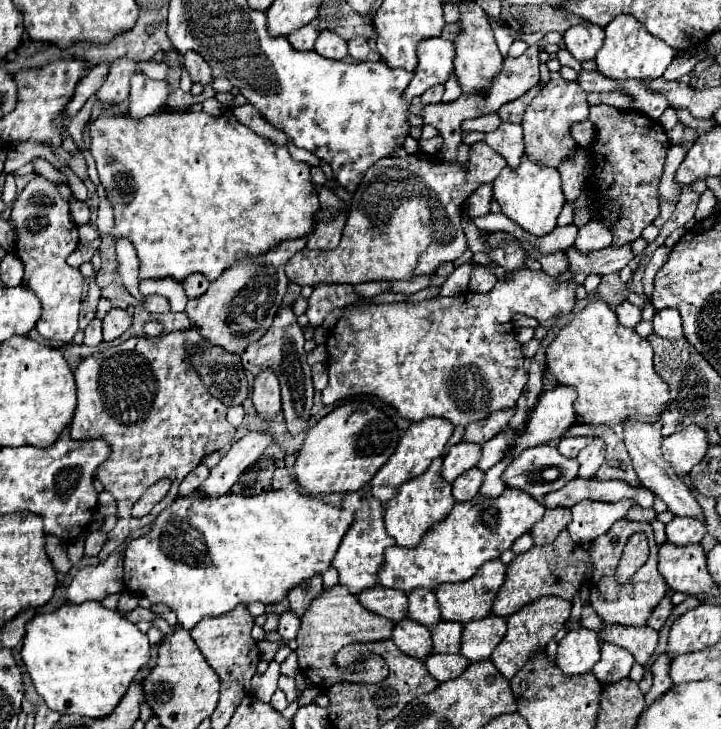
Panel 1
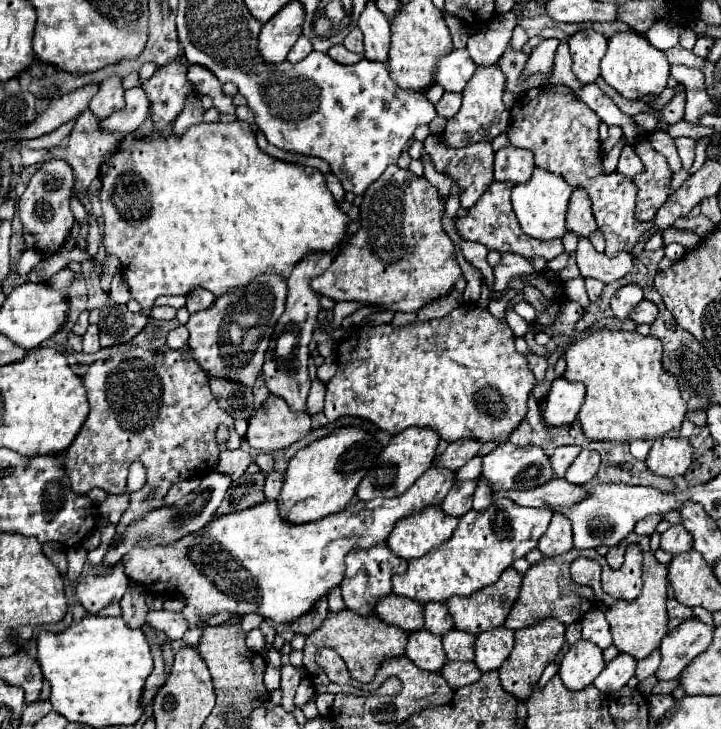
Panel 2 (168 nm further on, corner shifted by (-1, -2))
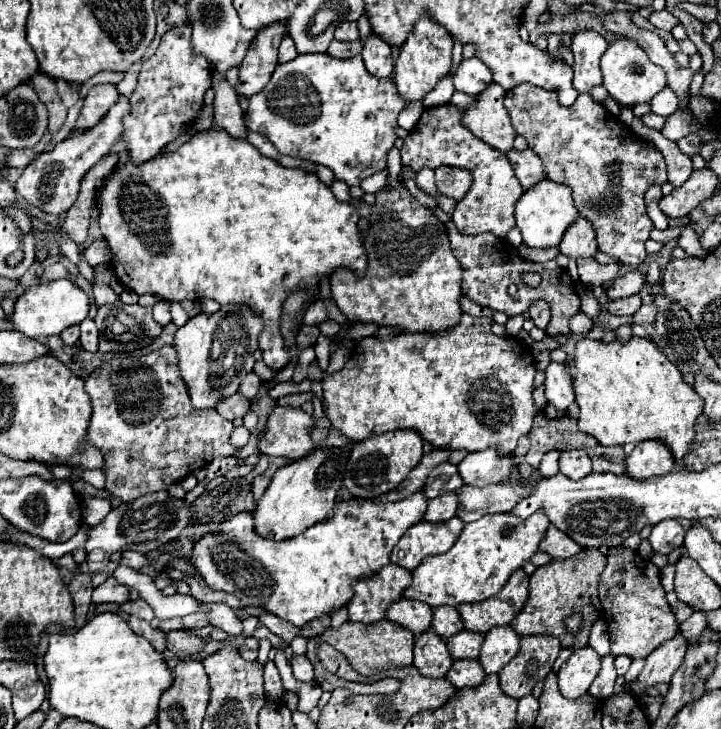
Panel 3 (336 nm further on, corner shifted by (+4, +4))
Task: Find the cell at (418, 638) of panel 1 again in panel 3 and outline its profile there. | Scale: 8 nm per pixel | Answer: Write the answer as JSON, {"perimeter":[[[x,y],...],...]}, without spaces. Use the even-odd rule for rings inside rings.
{"perimeter":[[[432,629],[420,633],[414,641],[414,667],[426,677],[444,677],[452,665],[452,657],[442,637]]]}

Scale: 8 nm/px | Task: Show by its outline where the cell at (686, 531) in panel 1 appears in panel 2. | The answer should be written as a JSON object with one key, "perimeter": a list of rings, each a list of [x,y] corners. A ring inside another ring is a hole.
{"perimeter":[[[671,525],[665,533],[661,533],[661,549],[679,555],[691,549],[691,535],[687,535],[687,529],[683,525]]]}

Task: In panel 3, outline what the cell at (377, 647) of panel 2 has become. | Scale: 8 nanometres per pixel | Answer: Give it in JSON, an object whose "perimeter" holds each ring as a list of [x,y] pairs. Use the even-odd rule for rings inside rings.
{"perimeter":[[[346,621],[344,625],[340,625],[338,629],[330,627],[326,629],[322,635],[308,639],[308,651],[306,657],[310,659],[310,663],[314,665],[314,681],[326,689],[326,681],[324,681],[324,667],[318,663],[316,659],[316,645],[326,641],[328,645],[332,645],[334,649],[338,649],[352,665],[354,671],[358,671],[360,675],[374,675],[380,671],[386,671],[390,667],[402,667],[402,665],[412,665],[412,647],[414,647],[414,633],[408,631],[406,627],[392,623],[392,621],[380,621],[374,625],[358,625],[354,621]]]}

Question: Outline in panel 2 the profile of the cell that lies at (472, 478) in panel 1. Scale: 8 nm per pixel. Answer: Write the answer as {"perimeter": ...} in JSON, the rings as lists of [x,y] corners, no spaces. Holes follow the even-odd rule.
{"perimeter":[[[477,479],[455,483],[441,503],[443,513],[453,515],[453,517],[461,517],[467,511],[471,511],[471,501],[473,501],[475,489],[477,489]]]}

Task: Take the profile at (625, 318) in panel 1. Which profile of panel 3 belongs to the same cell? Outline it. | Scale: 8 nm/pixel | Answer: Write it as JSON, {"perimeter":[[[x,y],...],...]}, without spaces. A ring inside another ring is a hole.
{"perimeter":[[[632,269],[632,271],[624,273],[622,277],[616,277],[612,281],[612,285],[608,287],[606,295],[610,301],[620,299],[620,297],[630,297],[630,295],[640,293],[642,285],[644,285],[644,275],[638,269]]]}

